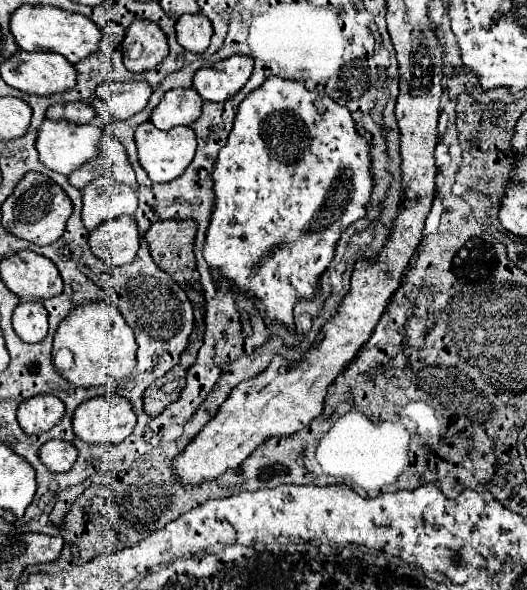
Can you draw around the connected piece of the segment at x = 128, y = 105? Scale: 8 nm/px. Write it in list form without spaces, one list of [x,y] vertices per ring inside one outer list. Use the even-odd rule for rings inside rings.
[[[106,81],[96,95],[110,105],[114,119],[126,119],[146,107],[152,87],[146,81]]]

